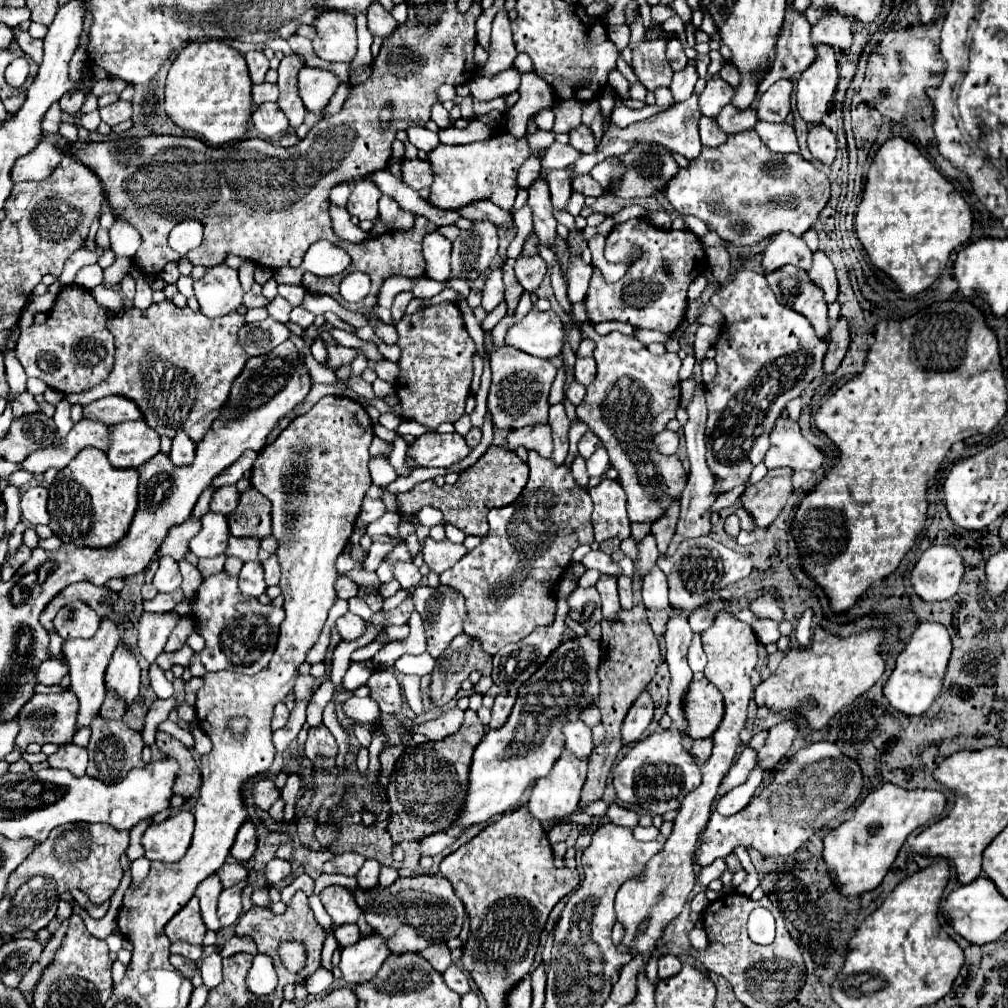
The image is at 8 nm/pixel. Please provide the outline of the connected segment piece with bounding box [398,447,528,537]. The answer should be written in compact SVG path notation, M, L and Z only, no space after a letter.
M490 447L476 465L460 473L458 483L438 487L434 481L418 483L412 491L398 495L398 511L402 515L414 515L424 505L432 505L434 509L442 511L448 523L462 529L466 535L480 535L488 533L488 511L494 507L506 507L518 499L524 485L528 481L528 465L518 459L516 453L510 453L504 447Z

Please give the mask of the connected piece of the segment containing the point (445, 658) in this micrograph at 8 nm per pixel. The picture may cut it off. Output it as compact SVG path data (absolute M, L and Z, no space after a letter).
M458 635L448 649L436 659L436 667L430 673L430 701L436 707L450 703L464 679L472 671L480 671L482 675L492 673L492 657L482 651L478 639L468 635Z

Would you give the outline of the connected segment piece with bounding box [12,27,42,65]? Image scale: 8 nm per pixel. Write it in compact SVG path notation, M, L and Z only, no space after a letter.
M14 27L12 33L14 33L14 39L16 39L18 47L40 65L42 63L42 41L40 39L32 39L28 35L28 31L20 31L18 27Z

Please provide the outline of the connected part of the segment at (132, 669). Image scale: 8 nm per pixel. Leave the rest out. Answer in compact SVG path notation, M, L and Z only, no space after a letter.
M118 645L106 669L106 687L114 691L120 699L124 699L126 707L130 707L138 699L140 667L134 655L122 645Z

